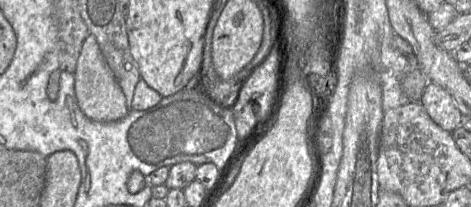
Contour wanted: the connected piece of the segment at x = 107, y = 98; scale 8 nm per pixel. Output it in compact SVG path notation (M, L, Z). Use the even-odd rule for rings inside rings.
M89 34L83 42L74 76L77 103L87 118L96 122L108 123L127 116L129 111L124 93L92 34Z

